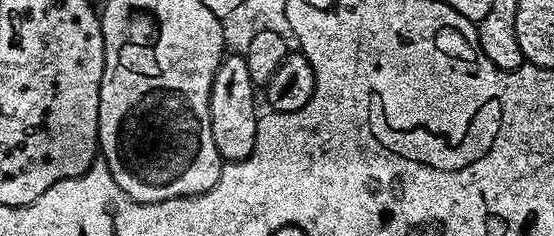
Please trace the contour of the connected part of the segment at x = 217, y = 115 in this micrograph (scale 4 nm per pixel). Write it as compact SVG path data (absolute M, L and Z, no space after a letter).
M225 54L224 60L220 62L220 68L216 70L216 76L212 82L212 92L210 93L210 129L214 133L214 145L218 149L221 160L235 161L250 157L254 149L254 137L256 136L256 111L257 88L250 81L250 72L246 69L246 61L243 54Z

